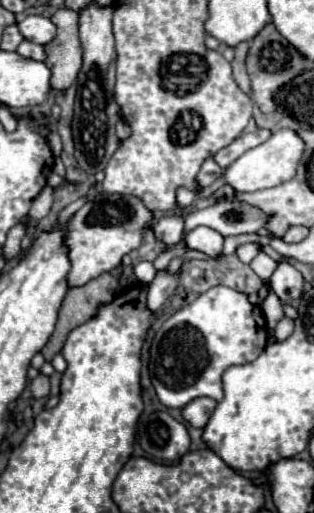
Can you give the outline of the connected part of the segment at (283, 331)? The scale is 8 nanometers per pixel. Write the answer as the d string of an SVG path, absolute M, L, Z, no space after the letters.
M288 317L280 319L278 325L274 327L274 333L276 333L276 339L278 339L278 341L284 341L286 337L290 337L292 331L294 331L294 321L288 319Z

